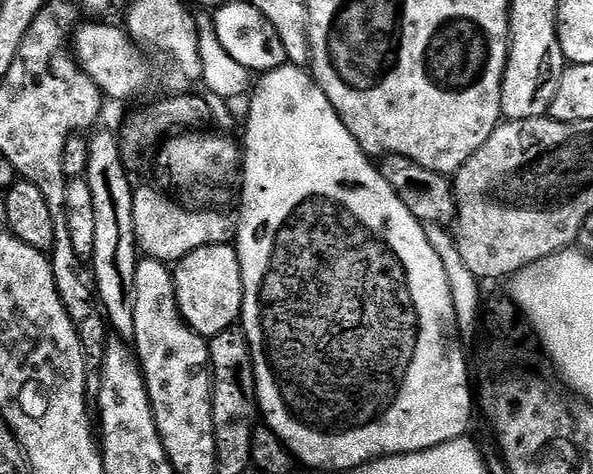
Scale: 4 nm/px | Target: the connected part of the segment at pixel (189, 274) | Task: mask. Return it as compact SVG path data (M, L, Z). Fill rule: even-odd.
M232 243L199 246L182 257L172 270L171 294L177 299L179 314L198 336L212 338L222 329L230 329L238 323L241 310L241 272Z

